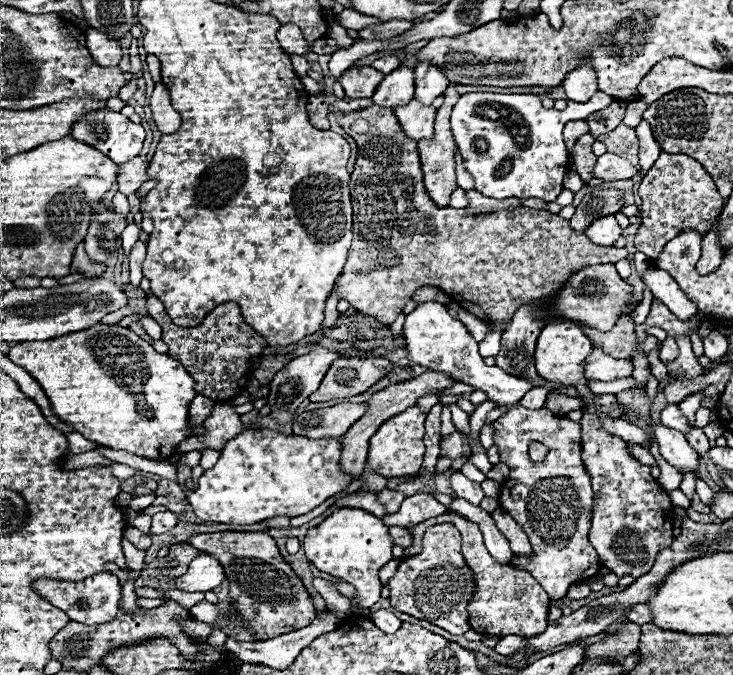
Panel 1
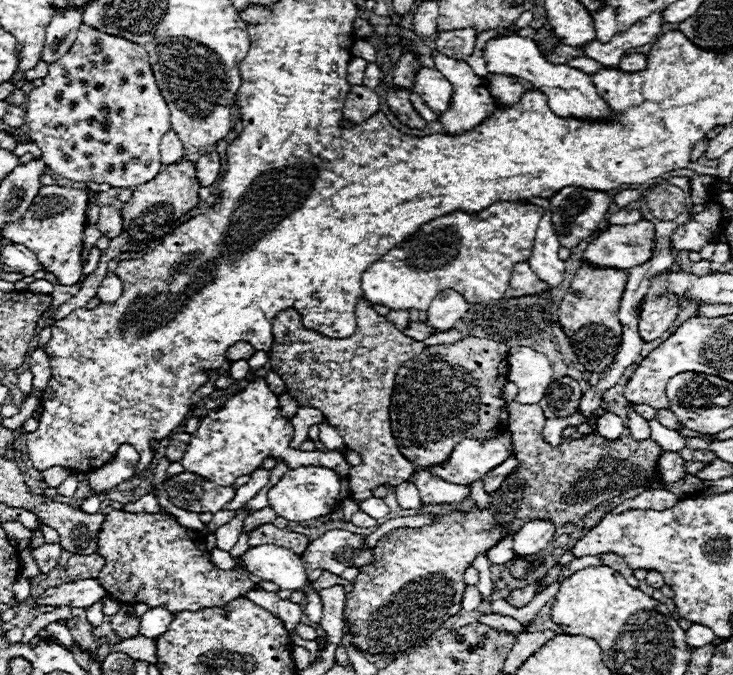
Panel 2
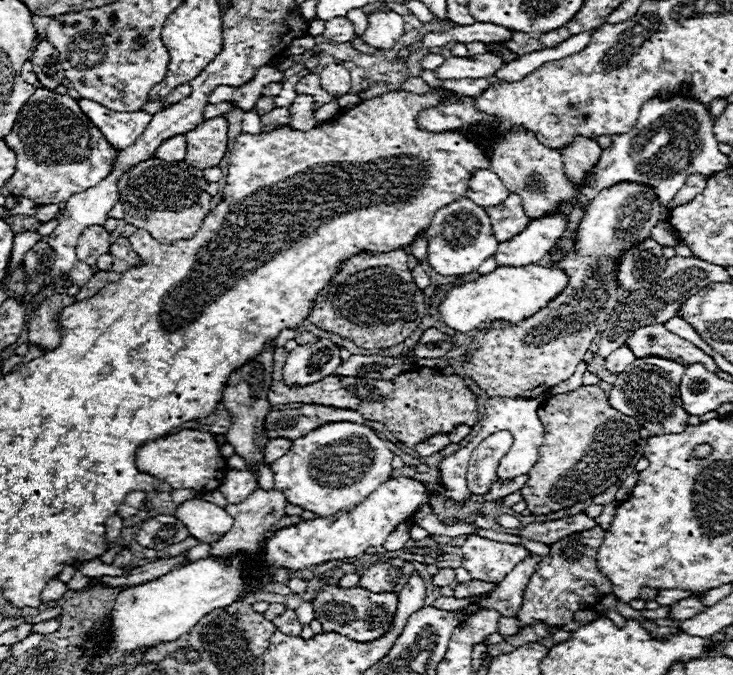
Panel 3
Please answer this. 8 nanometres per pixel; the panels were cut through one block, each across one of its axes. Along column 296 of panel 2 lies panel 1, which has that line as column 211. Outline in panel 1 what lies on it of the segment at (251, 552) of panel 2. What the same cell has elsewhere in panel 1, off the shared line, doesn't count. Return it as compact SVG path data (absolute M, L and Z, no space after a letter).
M202 552L194 558L188 572L176 578L176 588L184 592L208 592L224 580L224 570L212 554Z

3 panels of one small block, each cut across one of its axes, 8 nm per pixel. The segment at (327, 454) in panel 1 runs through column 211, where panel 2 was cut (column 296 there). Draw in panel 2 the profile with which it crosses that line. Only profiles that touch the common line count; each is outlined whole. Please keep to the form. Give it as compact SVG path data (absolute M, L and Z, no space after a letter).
M300 466L294 470L288 470L282 480L270 488L268 502L276 510L278 516L302 522L302 520L314 520L320 516L328 516L336 504L338 504L338 492L340 492L340 476L334 474L328 468L316 468L316 466Z

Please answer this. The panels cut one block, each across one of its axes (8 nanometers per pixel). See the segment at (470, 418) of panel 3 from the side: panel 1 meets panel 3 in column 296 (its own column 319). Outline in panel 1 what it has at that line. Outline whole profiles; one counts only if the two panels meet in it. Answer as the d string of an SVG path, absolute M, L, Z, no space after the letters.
M340 358L330 366L322 386L310 394L310 402L328 402L366 392L392 370L386 358Z

